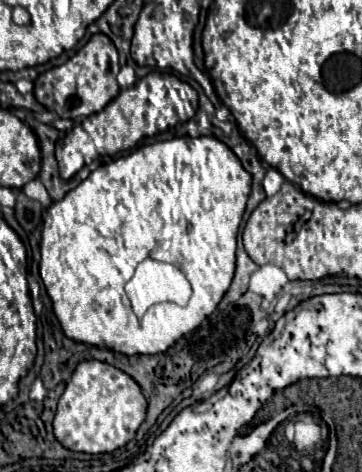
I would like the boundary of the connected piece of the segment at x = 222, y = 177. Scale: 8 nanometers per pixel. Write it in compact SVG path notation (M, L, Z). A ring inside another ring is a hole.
M176 137L170 141L156 141L156 143L136 147L132 153L122 155L122 157L98 167L76 189L68 191L60 201L54 201L44 213L42 239L40 239L40 277L44 281L46 293L52 301L54 315L56 315L64 335L68 335L70 339L74 339L78 343L94 345L100 349L110 349L110 351L116 351L122 355L156 355L156 353L168 351L186 333L192 333L218 307L218 303L222 301L224 293L228 291L228 287L232 283L232 275L236 269L236 237L238 237L238 227L242 223L242 215L246 211L248 187L252 187L252 175L248 175L248 171L244 171L244 167L240 167L240 159L236 159L236 155L232 155L232 149L226 143L222 143L220 139L214 139L214 137L196 137L196 139L194 137ZM144 259L156 259L156 261L176 265L190 281L194 295L190 297L190 303L186 307L170 307L170 303L156 305L152 313L144 315L144 325L140 325L140 321L134 315L130 301L124 293L124 285L134 275L136 265Z

